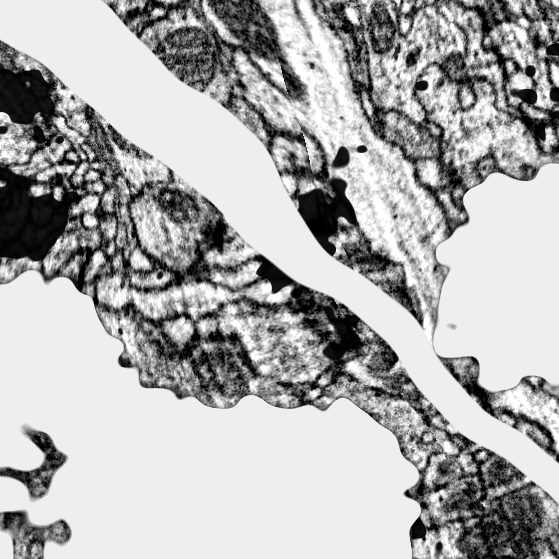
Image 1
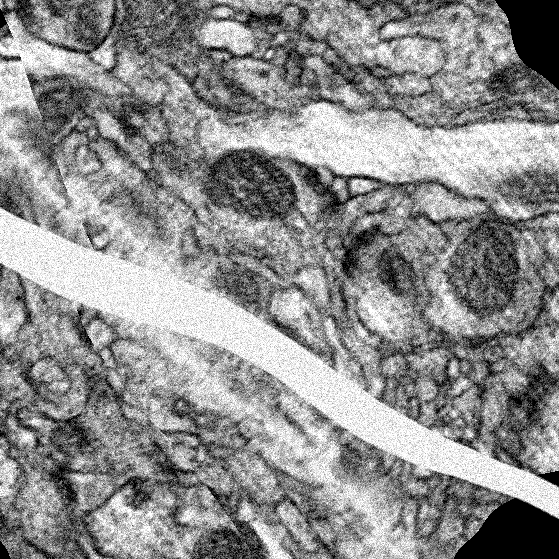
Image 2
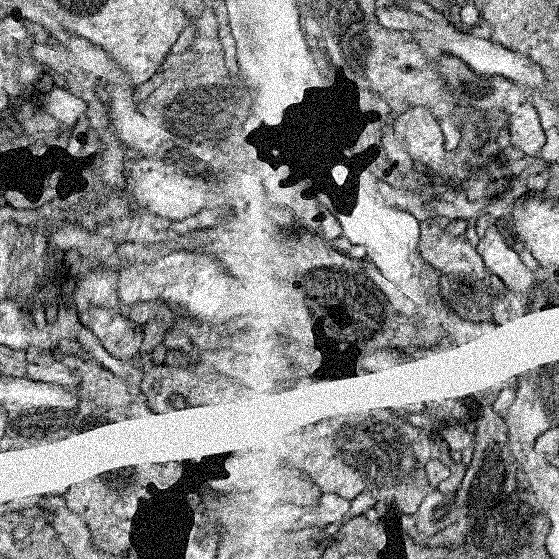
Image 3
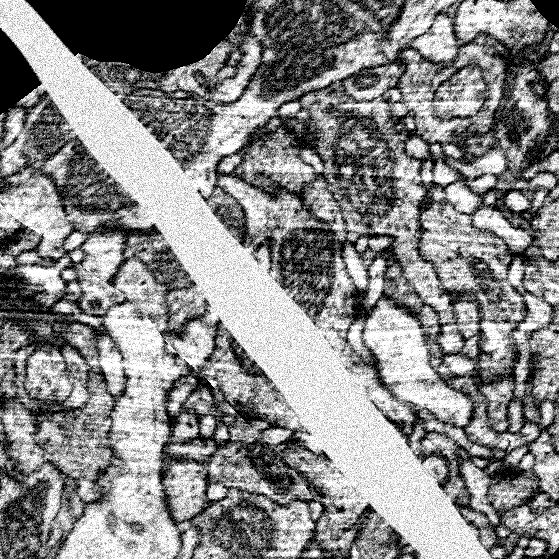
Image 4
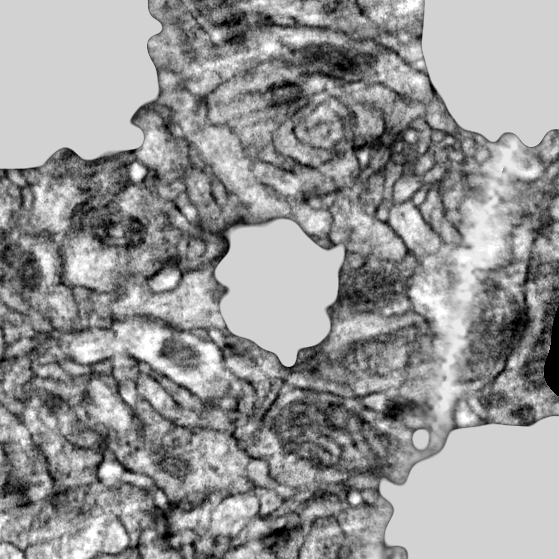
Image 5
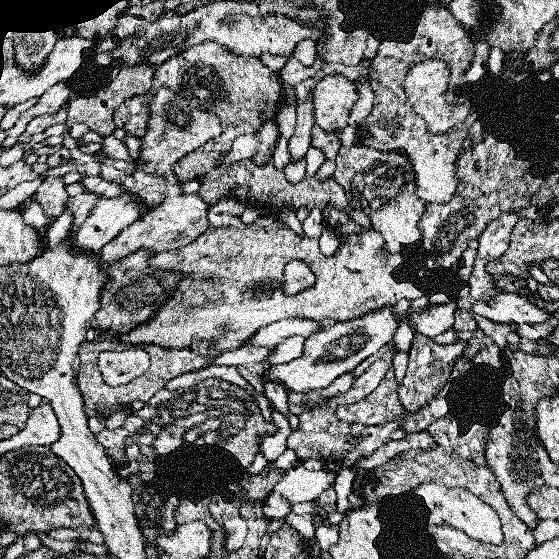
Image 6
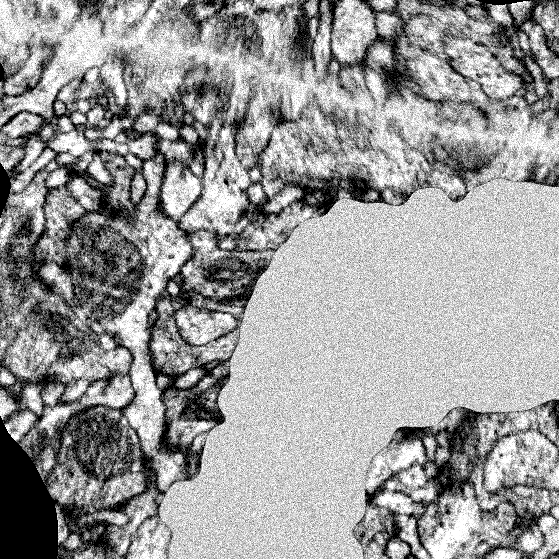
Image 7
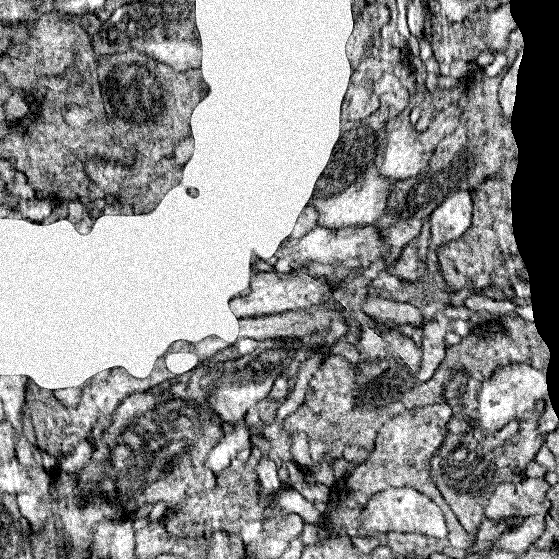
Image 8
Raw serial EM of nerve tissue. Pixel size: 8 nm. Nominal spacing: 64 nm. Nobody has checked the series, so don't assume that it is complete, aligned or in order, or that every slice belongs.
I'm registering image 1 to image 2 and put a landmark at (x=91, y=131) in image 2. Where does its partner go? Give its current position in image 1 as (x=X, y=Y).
(x=470, y=448)

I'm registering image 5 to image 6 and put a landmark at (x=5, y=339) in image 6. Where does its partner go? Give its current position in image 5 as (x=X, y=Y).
(x=490, y=331)

